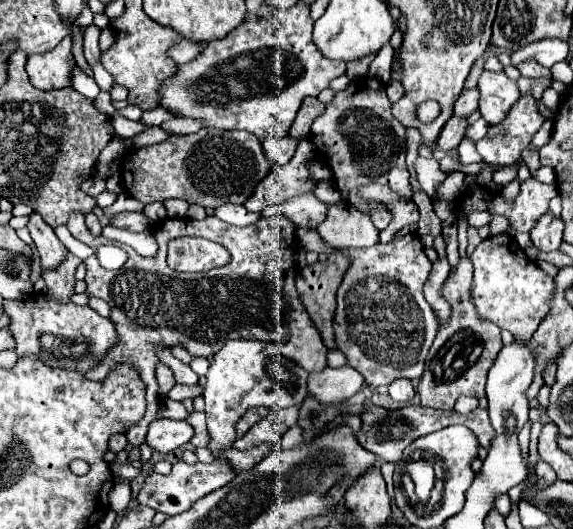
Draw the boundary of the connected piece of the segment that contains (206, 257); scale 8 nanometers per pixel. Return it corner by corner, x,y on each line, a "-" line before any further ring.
204,238
170,240
168,266
178,272
204,272
224,266
230,254
216,242

